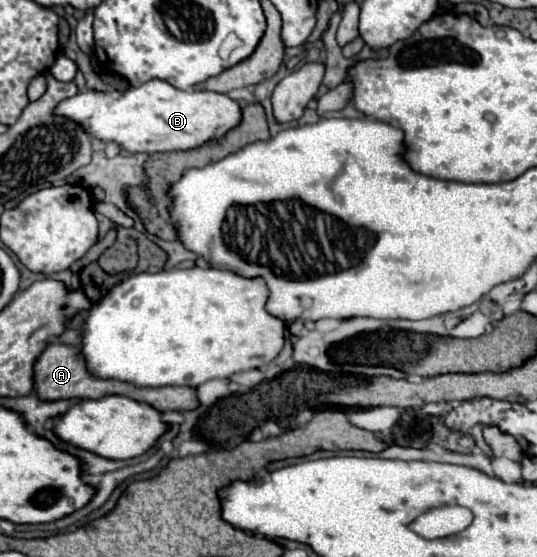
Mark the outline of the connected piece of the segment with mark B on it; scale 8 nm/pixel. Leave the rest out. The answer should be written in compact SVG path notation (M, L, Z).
M153 79L125 93L119 93L119 91L77 93L75 97L61 101L55 113L65 115L73 119L75 123L83 125L91 137L119 143L129 153L159 153L159 151L163 153L163 151L173 151L173 149L197 149L197 145L205 145L205 141L213 141L213 137L225 137L225 133L229 133L229 129L235 129L237 121L241 121L241 103L223 93L181 91L161 79Z

